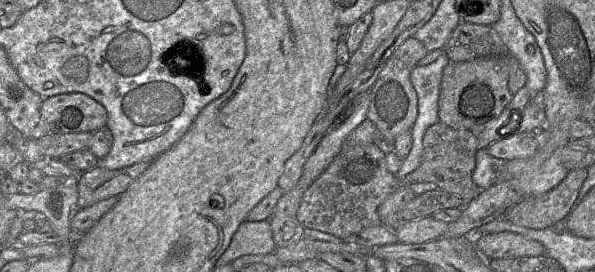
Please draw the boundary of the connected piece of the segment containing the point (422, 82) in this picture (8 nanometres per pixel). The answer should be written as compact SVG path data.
M443 53L427 65L416 65L410 72L410 82L418 97L418 116L411 128L411 150L395 174L398 179L413 172L421 163L424 134L429 127L439 121L438 101L442 73L449 61L447 54Z

